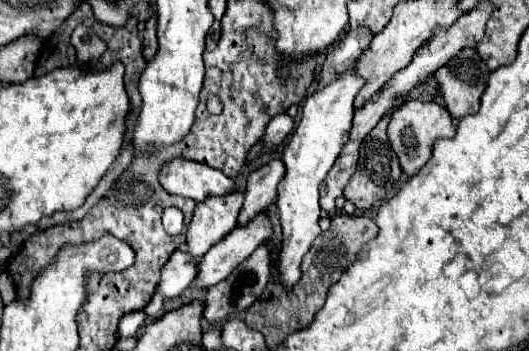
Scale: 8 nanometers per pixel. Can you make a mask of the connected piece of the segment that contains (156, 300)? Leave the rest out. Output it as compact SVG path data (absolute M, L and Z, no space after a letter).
M159 292L151 298L151 304L147 304L147 308L143 308L143 312L151 318L159 318L163 314L163 298L159 296Z

